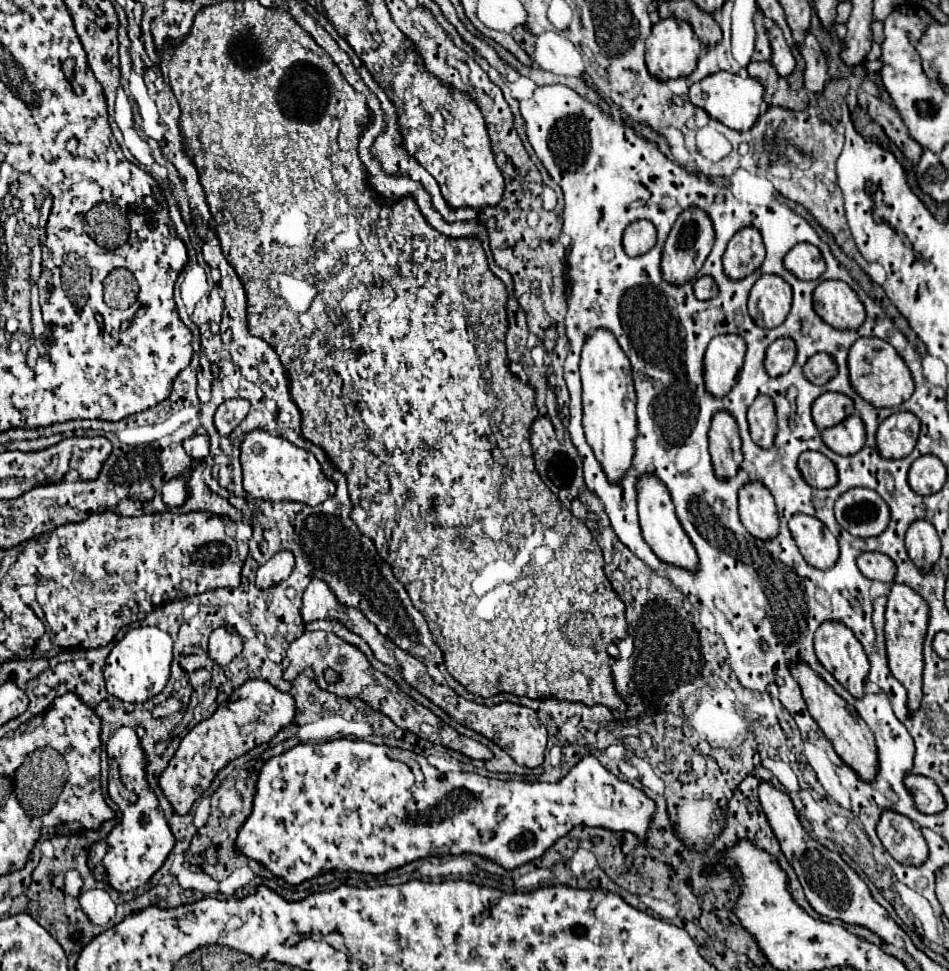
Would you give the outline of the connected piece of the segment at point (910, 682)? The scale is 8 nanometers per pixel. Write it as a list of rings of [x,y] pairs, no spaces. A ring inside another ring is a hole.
[[[894,584],[888,594],[888,606],[886,606],[886,648],[888,648],[888,666],[896,680],[902,682],[902,686],[908,690],[910,708],[920,708],[922,700],[922,670],[924,670],[924,638],[928,630],[928,618],[930,608],[928,602],[916,594],[906,584]]]

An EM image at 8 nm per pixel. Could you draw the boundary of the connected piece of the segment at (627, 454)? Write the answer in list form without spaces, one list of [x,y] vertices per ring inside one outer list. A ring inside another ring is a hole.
[[[598,328],[594,330],[592,336],[586,338],[580,360],[580,376],[582,376],[582,412],[584,412],[582,424],[584,424],[586,440],[592,446],[598,462],[604,466],[606,476],[612,482],[618,482],[618,478],[624,476],[624,472],[628,472],[632,464],[634,438],[636,438],[636,390],[634,390],[630,360],[610,330]]]

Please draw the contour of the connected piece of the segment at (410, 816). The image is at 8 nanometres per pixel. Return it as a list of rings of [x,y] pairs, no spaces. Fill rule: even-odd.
[[[340,738],[340,740],[332,740],[332,742],[322,742],[322,744],[298,744],[294,748],[290,748],[288,752],[274,756],[270,760],[264,762],[264,766],[260,768],[260,780],[256,784],[256,796],[254,796],[254,806],[250,816],[246,818],[246,822],[242,824],[242,828],[238,830],[238,838],[234,842],[234,848],[238,854],[252,858],[256,862],[260,862],[262,866],[266,866],[274,876],[286,880],[288,884],[296,886],[302,884],[304,880],[310,880],[314,876],[320,876],[324,872],[330,870],[356,870],[356,872],[368,872],[368,874],[384,874],[388,870],[394,870],[398,866],[410,864],[414,860],[426,858],[426,856],[436,856],[438,850],[432,848],[440,848],[440,846],[448,846],[448,854],[480,854],[486,856],[494,862],[498,862],[500,866],[504,866],[506,870],[512,870],[520,864],[526,864],[534,858],[540,858],[558,838],[566,836],[572,828],[576,826],[598,826],[598,828],[606,828],[606,830],[614,830],[614,832],[632,832],[638,838],[646,840],[648,838],[648,828],[652,822],[652,816],[656,812],[656,804],[654,800],[650,800],[640,788],[632,786],[630,782],[624,782],[620,778],[616,778],[612,772],[608,772],[594,756],[584,756],[564,778],[560,778],[558,782],[550,784],[550,782],[526,782],[526,780],[496,780],[496,778],[486,778],[474,772],[438,772],[434,766],[430,766],[426,762],[424,756],[416,756],[418,762],[418,770],[412,768],[410,764],[406,764],[404,760],[396,760],[390,758],[390,746],[376,746],[364,740],[350,740],[350,738]],[[428,808],[432,808],[432,814],[424,814]]]

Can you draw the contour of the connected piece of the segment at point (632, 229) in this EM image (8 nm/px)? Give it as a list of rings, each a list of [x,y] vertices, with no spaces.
[[[648,220],[632,222],[626,228],[622,242],[628,256],[642,256],[656,246],[656,228]]]

